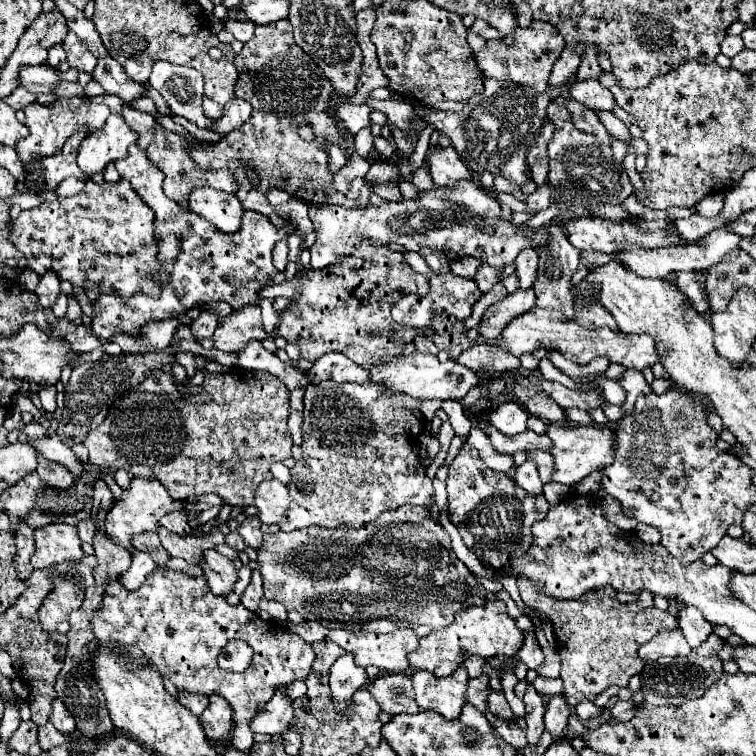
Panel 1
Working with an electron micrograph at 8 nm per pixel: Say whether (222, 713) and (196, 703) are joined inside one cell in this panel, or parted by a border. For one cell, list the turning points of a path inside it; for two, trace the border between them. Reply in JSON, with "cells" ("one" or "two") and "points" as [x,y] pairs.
{"cells":"two","points":[[199,717],[200,714],[202,714],[202,712],[204,712],[204,710],[206,709],[206,706],[208,706],[209,704],[208,695]]}

